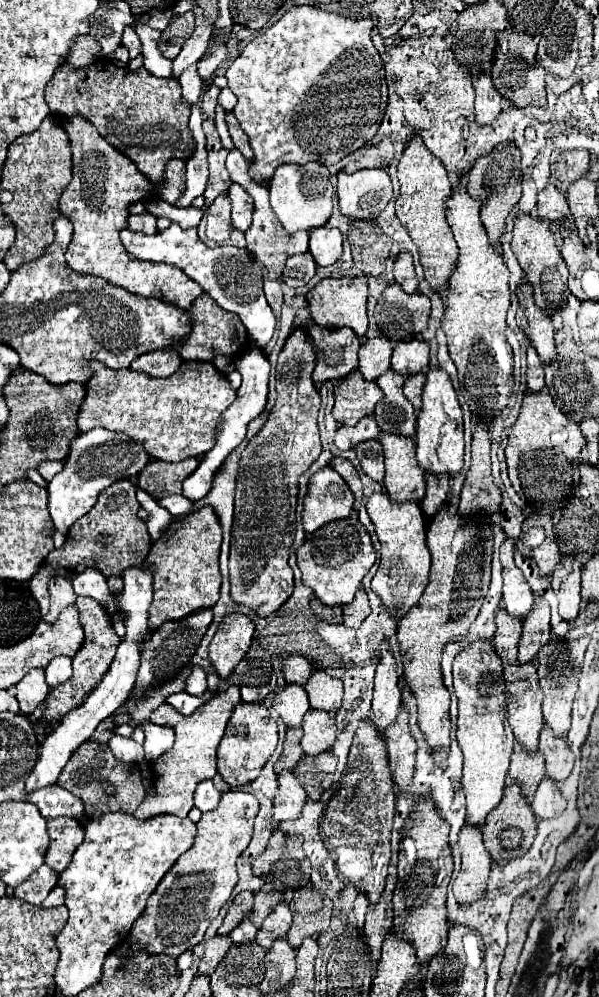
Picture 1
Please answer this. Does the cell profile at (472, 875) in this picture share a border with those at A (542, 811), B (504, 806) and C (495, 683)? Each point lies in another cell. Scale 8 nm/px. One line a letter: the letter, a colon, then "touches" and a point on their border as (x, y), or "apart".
A: apart
B: touches (485, 845)
C: touches (473, 824)

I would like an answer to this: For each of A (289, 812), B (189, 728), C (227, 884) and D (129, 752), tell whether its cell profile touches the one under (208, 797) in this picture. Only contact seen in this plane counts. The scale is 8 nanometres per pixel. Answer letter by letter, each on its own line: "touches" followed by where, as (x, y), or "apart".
A: apart
B: touches (195, 789)
C: touches (215, 807)
D: apart

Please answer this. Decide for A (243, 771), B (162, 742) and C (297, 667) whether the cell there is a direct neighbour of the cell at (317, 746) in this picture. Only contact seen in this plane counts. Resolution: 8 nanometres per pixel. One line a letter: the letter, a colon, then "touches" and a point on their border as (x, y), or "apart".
A: apart
B: apart
C: apart

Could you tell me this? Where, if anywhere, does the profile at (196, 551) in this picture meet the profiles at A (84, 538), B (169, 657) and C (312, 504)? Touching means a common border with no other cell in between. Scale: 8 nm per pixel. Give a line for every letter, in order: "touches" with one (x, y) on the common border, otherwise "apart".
A: touches (148, 550)
B: touches (180, 618)
C: apart

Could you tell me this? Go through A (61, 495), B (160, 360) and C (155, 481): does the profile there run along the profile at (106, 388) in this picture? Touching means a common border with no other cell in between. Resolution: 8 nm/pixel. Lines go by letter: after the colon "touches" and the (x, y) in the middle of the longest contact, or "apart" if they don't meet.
A: touches (123, 434)
B: touches (156, 376)
C: touches (175, 462)

